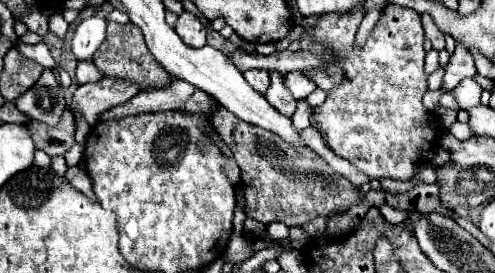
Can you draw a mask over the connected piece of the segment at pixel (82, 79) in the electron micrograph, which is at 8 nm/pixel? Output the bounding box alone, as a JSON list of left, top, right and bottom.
[76,61,104,85]

